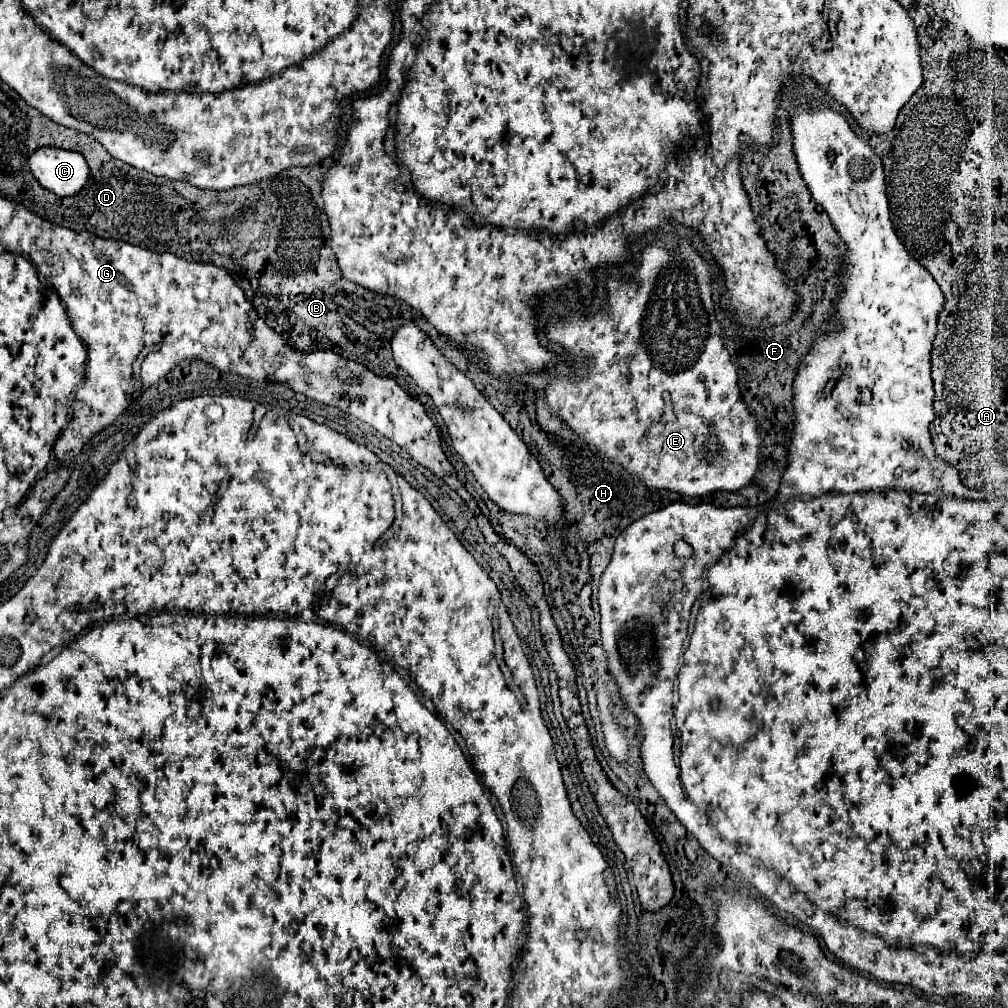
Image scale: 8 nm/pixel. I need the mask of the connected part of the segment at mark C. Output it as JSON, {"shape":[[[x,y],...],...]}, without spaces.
{"shape":[[[58,147],[36,149],[30,155],[28,165],[38,183],[58,197],[76,195],[90,177],[86,159],[80,153]]]}

